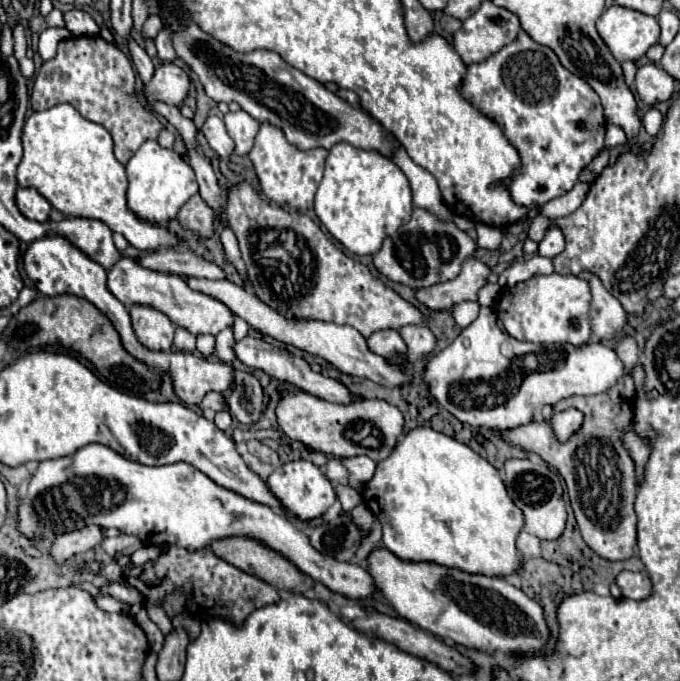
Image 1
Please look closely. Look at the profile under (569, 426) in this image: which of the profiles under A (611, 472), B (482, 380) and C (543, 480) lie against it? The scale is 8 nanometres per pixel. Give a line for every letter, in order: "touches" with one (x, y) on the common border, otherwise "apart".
A: touches (562, 411)
B: touches (544, 405)
C: apart

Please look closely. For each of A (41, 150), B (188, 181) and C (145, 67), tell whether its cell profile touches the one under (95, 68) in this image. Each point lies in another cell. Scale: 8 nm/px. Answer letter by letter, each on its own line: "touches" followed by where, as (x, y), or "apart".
A: touches (92, 122)
B: touches (138, 148)
C: touches (130, 58)

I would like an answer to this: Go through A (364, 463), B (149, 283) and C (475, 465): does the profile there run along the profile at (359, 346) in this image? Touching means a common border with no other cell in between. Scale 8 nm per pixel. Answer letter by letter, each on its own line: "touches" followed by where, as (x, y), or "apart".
A: apart
B: touches (210, 296)
C: apart

